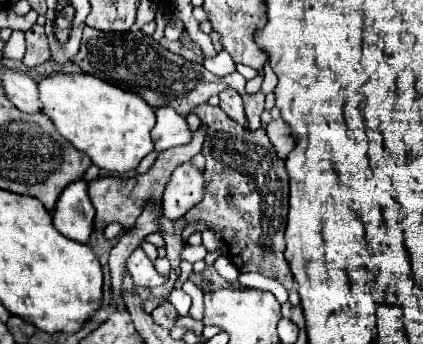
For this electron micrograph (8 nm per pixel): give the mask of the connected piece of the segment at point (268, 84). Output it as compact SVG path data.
M265 64L263 76L265 76L265 80L263 80L261 92L263 92L263 94L269 94L269 92L273 92L273 88L277 86L277 76L271 72L271 66L269 66L269 64Z

